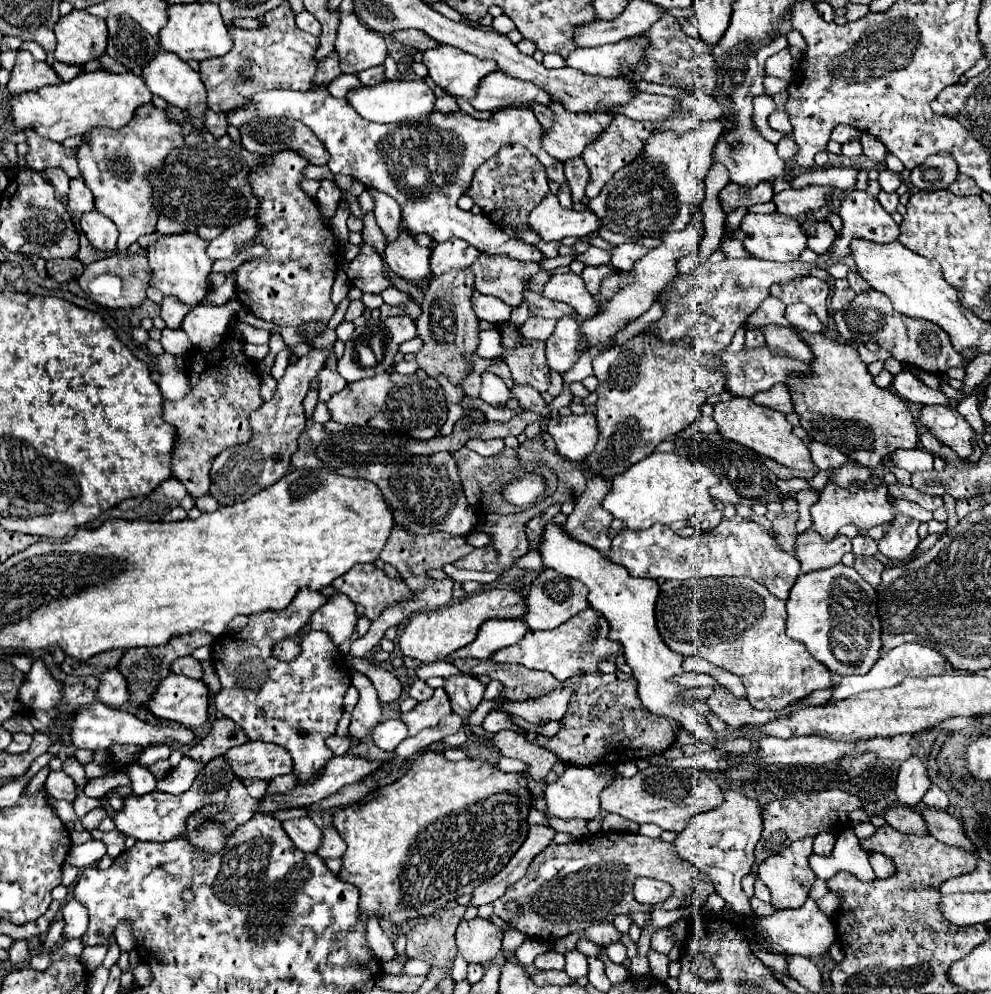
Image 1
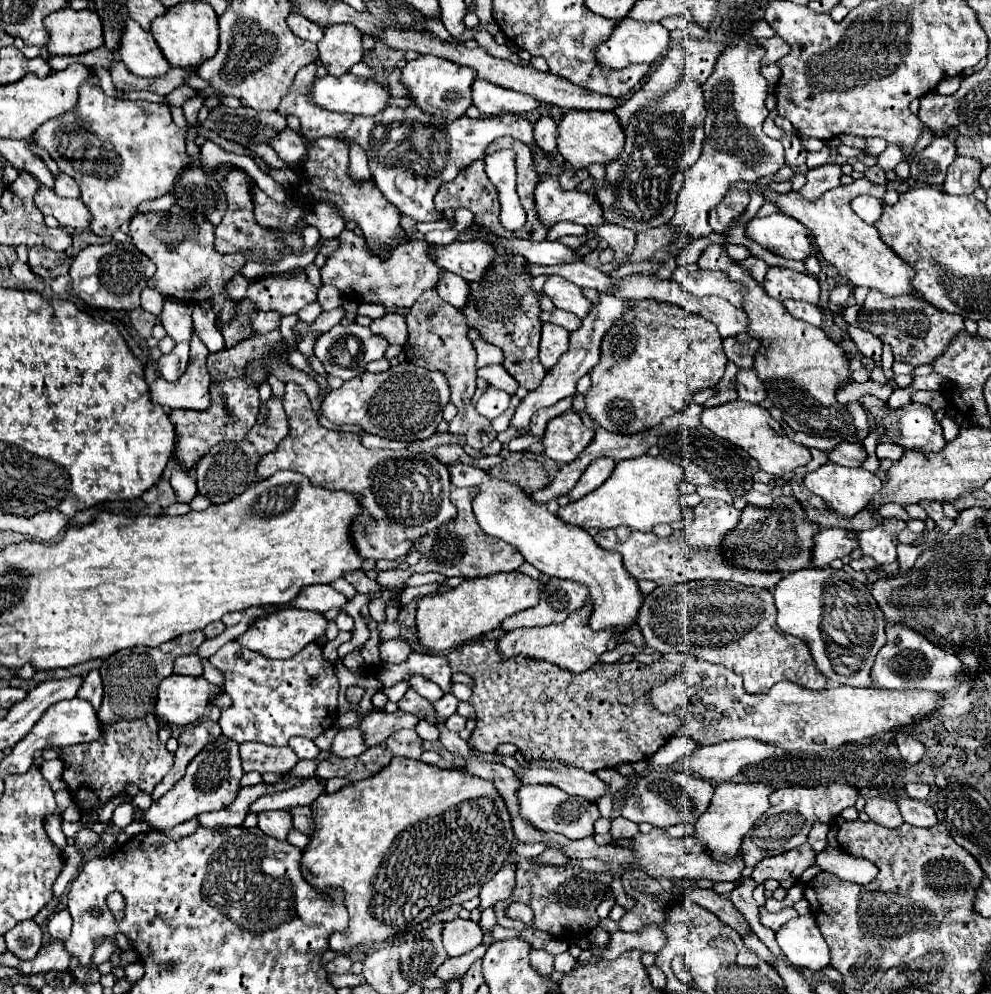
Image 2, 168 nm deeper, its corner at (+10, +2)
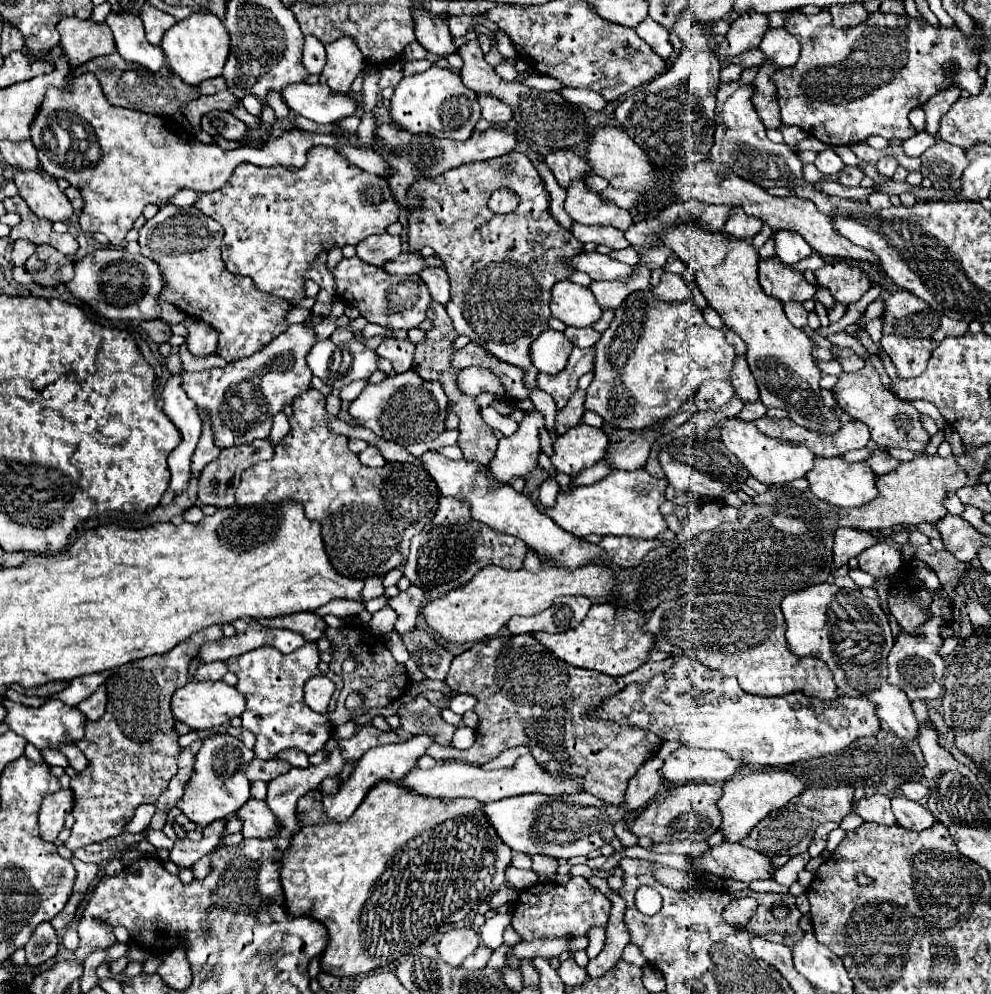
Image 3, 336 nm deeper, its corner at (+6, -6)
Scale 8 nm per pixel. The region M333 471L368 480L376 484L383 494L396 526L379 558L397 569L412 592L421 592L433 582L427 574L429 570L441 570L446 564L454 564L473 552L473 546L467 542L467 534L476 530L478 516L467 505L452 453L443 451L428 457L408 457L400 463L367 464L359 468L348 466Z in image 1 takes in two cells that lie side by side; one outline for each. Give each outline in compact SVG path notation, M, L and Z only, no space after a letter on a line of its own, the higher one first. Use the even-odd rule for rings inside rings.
M443 451L428 457L408 457L400 463L367 464L359 468L348 466L333 471L376 484L391 510L395 525L406 527L415 535L439 531L452 535L469 535L476 530L478 516L467 505L456 462L450 452Z
M396 525L379 558L384 563L392 564L397 569L404 584L407 584L409 589L416 593L425 590L433 582L433 578L427 574L429 570L441 570L446 564L454 564L473 550L473 546L467 542L467 535L452 535L440 531L427 535L415 535L406 527Z

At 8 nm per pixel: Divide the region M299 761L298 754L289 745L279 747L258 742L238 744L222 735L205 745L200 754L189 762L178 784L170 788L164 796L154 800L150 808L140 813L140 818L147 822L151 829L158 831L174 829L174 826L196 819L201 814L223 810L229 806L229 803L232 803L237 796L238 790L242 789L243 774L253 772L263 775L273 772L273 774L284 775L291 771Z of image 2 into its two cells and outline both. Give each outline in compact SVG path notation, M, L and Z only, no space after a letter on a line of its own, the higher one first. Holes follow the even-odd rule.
M224 735L217 737L212 742L208 742L200 754L189 762L178 784L170 788L164 796L154 800L150 808L140 813L140 818L147 822L151 829L167 831L167 829L174 829L178 824L196 819L201 814L223 810L234 801L238 790L242 789L241 778L245 773L242 767L240 744Z
M258 742L240 744L243 771L265 774L287 774L297 762L298 754L291 747L270 746Z

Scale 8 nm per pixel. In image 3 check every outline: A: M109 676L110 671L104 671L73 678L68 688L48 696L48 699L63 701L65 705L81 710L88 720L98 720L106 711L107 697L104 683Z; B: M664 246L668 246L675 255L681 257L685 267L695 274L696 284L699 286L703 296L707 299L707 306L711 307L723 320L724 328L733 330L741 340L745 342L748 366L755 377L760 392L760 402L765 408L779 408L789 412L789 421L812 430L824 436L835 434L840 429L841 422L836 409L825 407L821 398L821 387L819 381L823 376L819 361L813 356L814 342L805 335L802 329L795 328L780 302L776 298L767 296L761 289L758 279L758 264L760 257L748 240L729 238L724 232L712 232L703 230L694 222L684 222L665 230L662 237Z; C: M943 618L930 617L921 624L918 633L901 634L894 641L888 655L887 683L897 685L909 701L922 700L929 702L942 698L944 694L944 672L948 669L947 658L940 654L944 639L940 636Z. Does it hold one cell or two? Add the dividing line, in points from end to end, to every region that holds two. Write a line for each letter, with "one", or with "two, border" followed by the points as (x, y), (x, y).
A: two, border (103, 685), (100, 684), (75, 706)
B: one
C: one

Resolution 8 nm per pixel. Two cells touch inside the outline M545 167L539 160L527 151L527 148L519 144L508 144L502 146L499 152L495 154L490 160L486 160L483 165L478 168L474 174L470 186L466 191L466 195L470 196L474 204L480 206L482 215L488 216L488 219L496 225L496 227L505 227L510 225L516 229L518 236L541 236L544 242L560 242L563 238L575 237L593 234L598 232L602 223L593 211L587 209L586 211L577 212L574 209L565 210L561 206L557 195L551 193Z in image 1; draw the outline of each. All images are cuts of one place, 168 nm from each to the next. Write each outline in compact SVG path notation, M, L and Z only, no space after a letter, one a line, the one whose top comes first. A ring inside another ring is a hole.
M508 144L478 168L466 195L470 196L475 205L480 206L482 215L488 216L496 227L510 225L516 229L518 236L537 236L528 228L527 218L531 210L551 193L547 181L545 167L532 152L519 144Z
M550 193L528 214L528 228L541 236L544 242L560 242L563 238L593 234L602 223L593 211L565 210L557 195Z

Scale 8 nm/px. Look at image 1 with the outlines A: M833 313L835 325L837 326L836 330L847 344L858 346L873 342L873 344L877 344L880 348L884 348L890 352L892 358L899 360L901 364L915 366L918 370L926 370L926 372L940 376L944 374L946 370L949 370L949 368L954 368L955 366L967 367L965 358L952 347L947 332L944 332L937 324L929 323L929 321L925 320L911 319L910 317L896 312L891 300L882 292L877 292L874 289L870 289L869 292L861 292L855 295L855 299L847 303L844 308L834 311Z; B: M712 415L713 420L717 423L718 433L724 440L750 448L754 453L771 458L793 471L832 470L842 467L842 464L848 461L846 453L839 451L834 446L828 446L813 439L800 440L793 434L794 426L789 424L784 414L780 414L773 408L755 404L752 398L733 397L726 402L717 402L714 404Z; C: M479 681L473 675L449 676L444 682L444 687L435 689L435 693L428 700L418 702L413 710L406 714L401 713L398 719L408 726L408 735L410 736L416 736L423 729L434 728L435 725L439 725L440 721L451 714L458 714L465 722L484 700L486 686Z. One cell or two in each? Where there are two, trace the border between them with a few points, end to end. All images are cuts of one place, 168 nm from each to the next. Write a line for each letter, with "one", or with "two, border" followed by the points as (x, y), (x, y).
A: one
B: two, border (807, 441), (810, 460), (816, 468)
C: two, border (444, 686), (450, 700), (454, 713)

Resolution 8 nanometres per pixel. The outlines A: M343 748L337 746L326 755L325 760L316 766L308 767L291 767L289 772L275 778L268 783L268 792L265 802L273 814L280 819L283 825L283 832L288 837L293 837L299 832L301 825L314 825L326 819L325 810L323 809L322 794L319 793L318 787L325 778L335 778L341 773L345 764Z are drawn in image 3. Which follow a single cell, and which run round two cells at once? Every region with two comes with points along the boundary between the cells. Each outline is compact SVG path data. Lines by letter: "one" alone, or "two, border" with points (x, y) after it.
A: two, border (317, 791), (311, 790), (304, 793), (295, 803), (295, 814), (301, 824)

